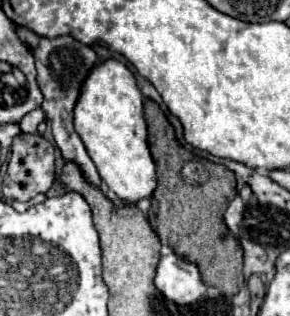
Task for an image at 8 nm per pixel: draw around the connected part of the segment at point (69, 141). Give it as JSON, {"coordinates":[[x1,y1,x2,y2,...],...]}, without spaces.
{"coordinates":[[41,37,41,43,33,51,33,55,35,55,35,65,37,65,37,81,39,81,39,87,41,87,43,97,45,97,43,111,47,115,47,119,51,119,51,129,53,129,53,137,55,137,57,147,61,149,65,159,75,161,83,169,89,183,99,187,101,185,99,173,97,173,93,161,89,159,81,137,77,135,77,131,73,127,73,105,79,97,79,87,81,87,83,79,87,77,89,69,97,63,97,55,91,47,75,41,73,37,55,37,55,39]]}

